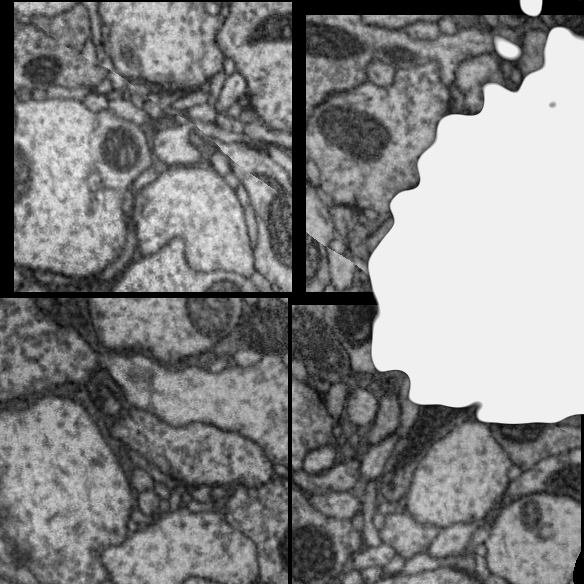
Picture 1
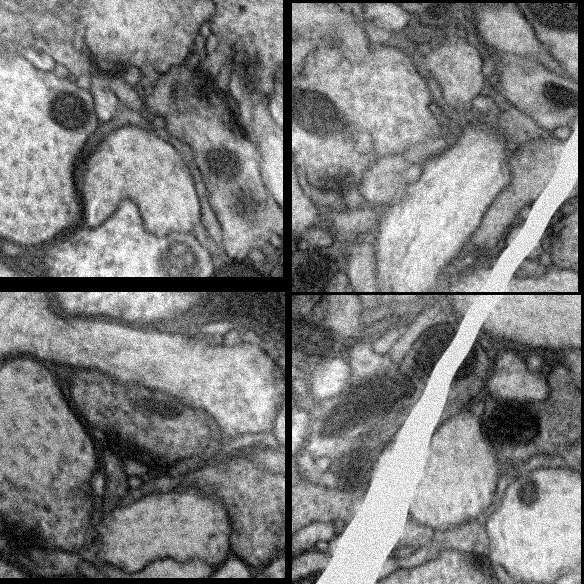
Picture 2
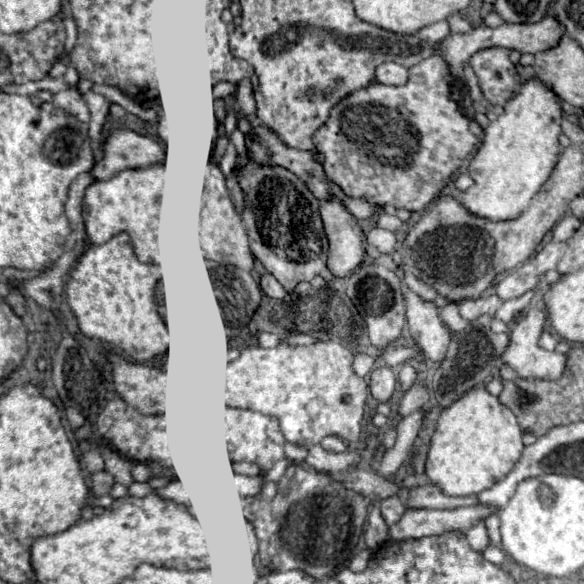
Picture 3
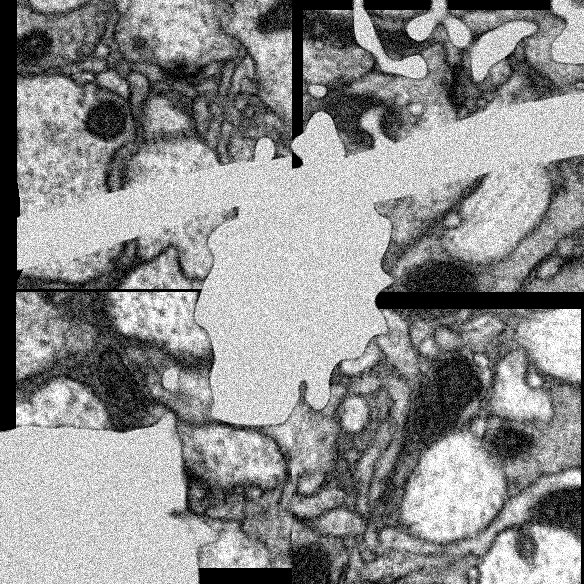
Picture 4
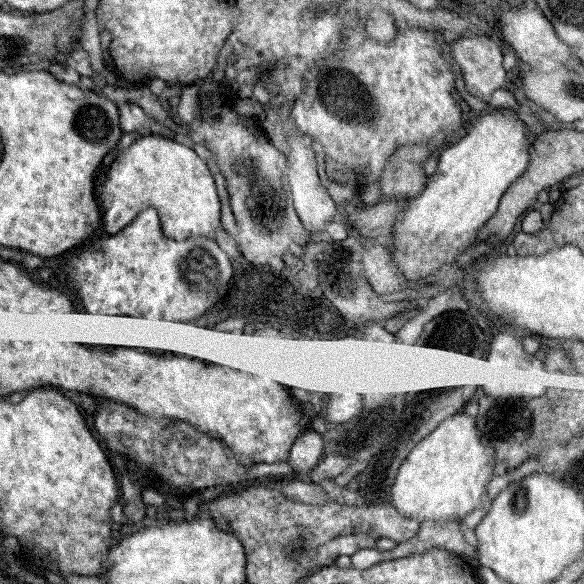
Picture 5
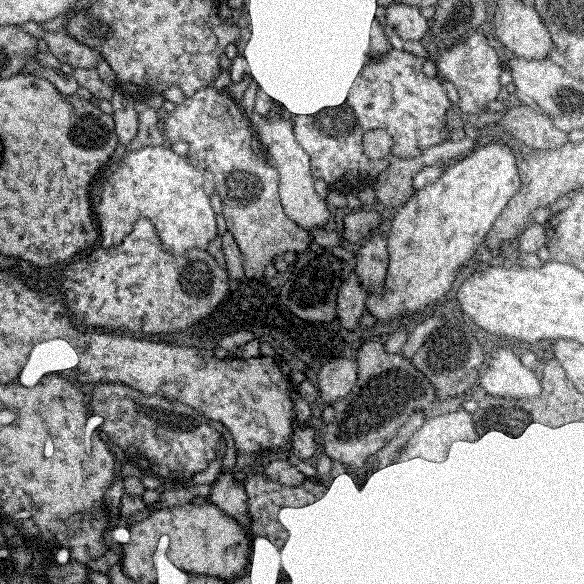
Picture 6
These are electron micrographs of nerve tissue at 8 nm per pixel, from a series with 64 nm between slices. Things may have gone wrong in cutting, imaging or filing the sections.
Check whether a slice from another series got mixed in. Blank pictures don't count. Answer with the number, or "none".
none

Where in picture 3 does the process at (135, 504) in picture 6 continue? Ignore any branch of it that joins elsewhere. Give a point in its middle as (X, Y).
(101, 483)

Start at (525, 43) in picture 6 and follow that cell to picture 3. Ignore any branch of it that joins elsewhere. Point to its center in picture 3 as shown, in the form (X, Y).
(575, 78)

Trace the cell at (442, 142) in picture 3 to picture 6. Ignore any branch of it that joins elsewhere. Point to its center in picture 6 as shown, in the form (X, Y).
(355, 93)

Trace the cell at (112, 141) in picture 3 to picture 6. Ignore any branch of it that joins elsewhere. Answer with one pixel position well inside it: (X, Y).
(127, 122)

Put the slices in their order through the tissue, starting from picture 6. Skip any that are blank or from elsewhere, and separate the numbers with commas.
6, 2, 5, 1, 4, 3

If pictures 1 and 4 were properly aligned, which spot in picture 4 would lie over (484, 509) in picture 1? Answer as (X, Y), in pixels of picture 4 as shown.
(477, 532)

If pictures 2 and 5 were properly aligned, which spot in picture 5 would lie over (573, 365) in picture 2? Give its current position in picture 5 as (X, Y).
(568, 352)

